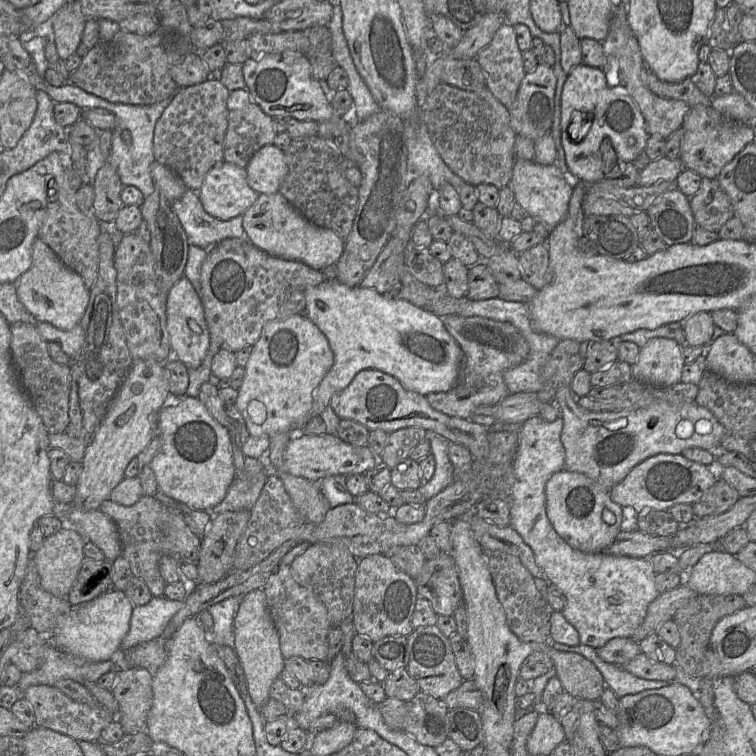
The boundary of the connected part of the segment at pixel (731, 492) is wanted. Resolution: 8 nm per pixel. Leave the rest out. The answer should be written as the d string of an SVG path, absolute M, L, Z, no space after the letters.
M722 479L704 492L699 501L692 504L695 518L721 514L729 510L740 498L738 492Z

